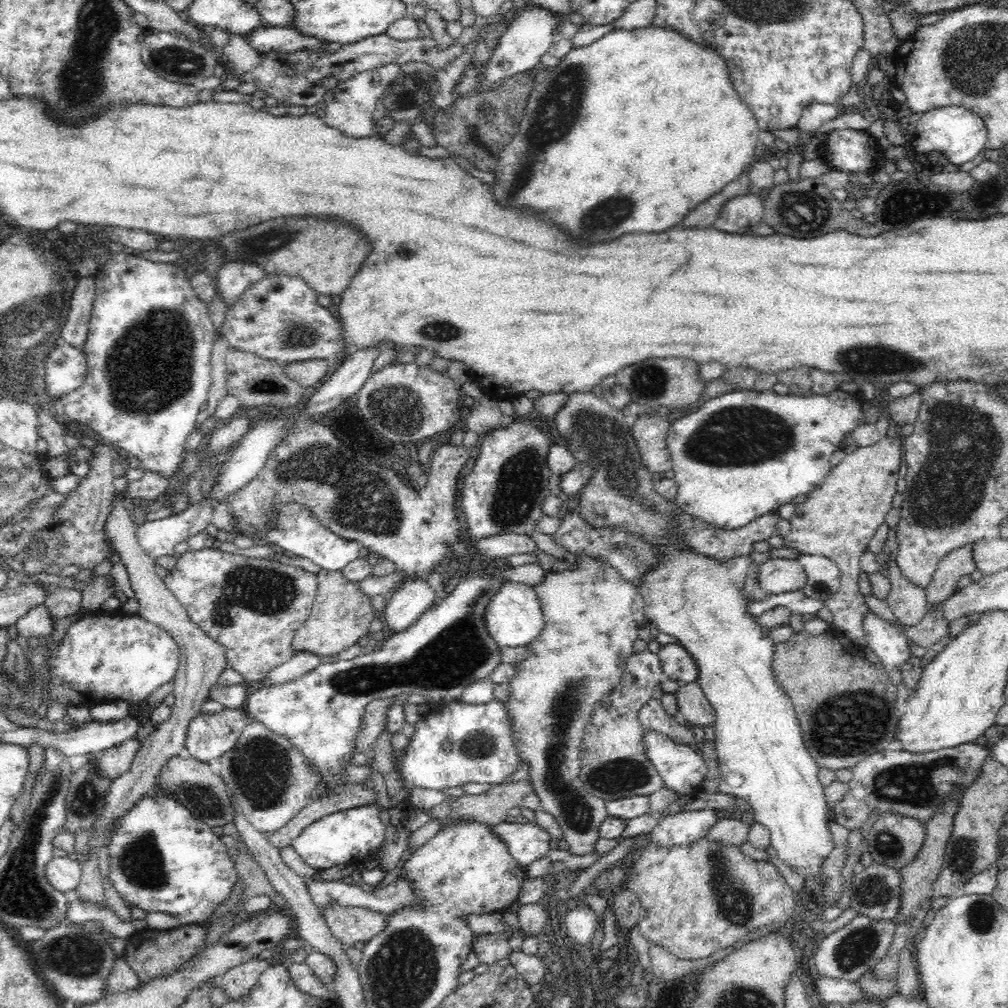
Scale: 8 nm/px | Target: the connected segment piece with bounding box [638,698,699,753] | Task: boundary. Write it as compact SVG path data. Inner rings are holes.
M652 698L643 704L638 711L638 718L644 728L670 736L676 742L688 745L698 753L699 743L696 741L694 733L690 732L684 724L677 723L673 716L662 707L660 700Z

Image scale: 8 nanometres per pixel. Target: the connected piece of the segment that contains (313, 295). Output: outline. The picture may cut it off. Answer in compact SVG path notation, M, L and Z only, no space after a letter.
M266 275L258 283L248 286L236 302L229 306L223 321L223 336L230 347L272 359L283 366L284 363L310 359L335 361L343 355L343 330L333 307L326 308L318 304L318 294L304 279L288 275Z

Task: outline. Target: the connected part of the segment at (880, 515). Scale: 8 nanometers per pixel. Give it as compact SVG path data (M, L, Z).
M882 436L872 446L857 447L831 467L824 480L805 501L798 503L789 519L791 531L785 534L785 547L796 548L803 554L820 555L837 564L841 574L841 587L824 602L834 615L832 626L846 634L848 639L861 647L867 647L864 633L864 615L869 612L864 595L858 588L860 580L860 556L868 548L874 533L885 522L885 516L893 507L896 494L898 468L903 457L901 436Z

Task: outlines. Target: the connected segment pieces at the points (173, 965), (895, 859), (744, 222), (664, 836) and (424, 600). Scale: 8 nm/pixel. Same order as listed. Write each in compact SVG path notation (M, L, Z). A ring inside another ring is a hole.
M180 925L178 928L169 931L157 931L146 928L136 931L128 940L122 956L122 961L136 973L142 983L150 982L158 976L172 974L178 966L182 966L203 944L205 937L205 927L203 925Z
M884 812L868 832L866 851L876 864L887 864L900 870L918 856L924 838L925 823L901 814Z
M744 194L728 200L713 222L713 227L726 233L750 234L751 227L763 222L764 198L762 195Z
M715 810L686 811L660 818L649 832L649 844L684 846L705 838L707 830L718 820Z
M407 578L395 591L392 592L390 600L387 602L386 610L381 616L386 623L387 633L398 633L408 630L424 614L432 608L432 602L436 598L436 593L428 584L426 579Z

